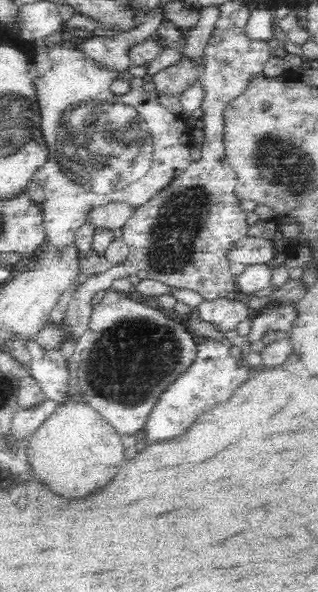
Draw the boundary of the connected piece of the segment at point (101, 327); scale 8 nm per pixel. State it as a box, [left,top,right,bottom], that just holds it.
[66,289,197,435]

